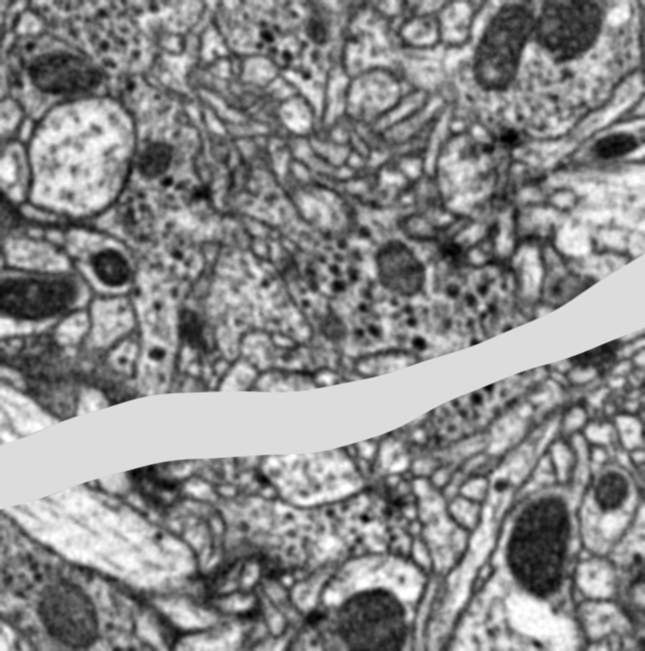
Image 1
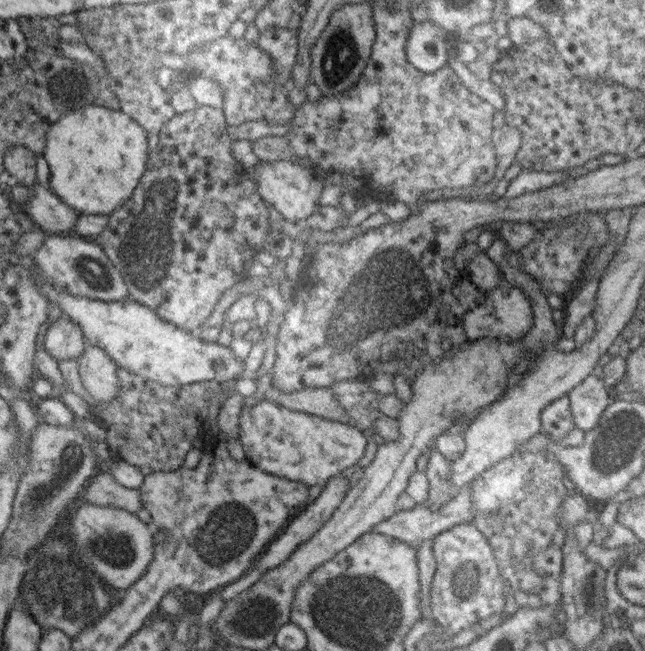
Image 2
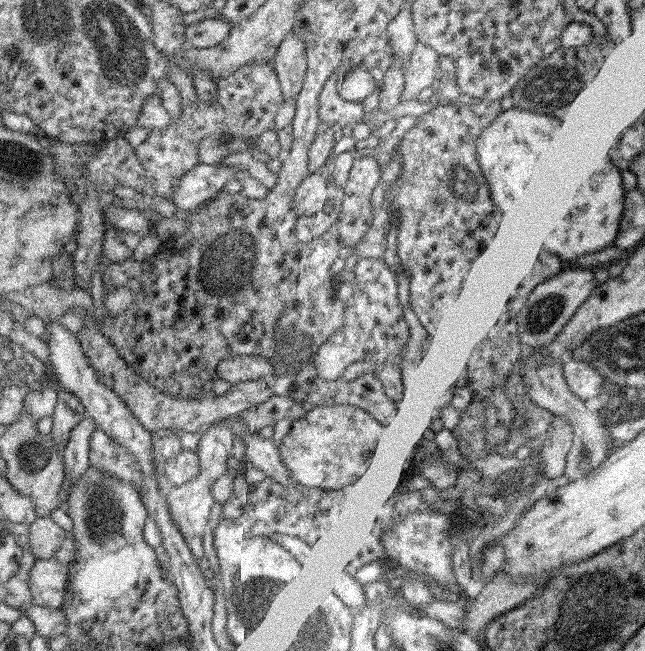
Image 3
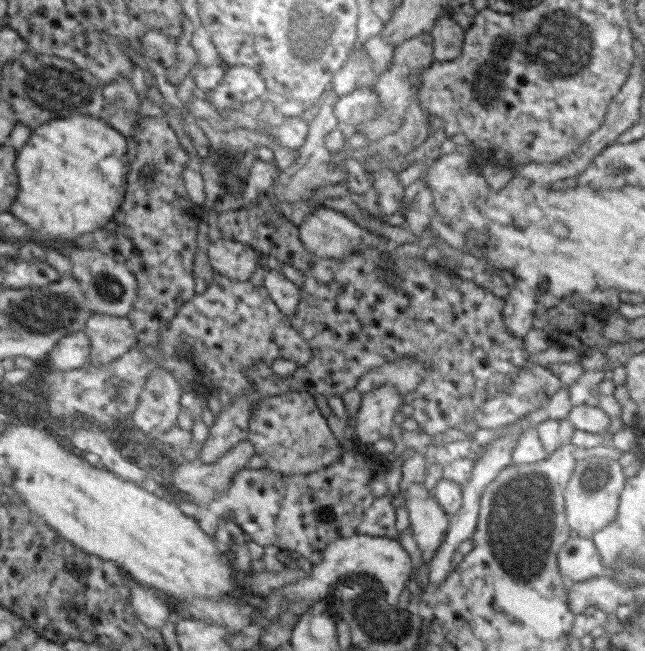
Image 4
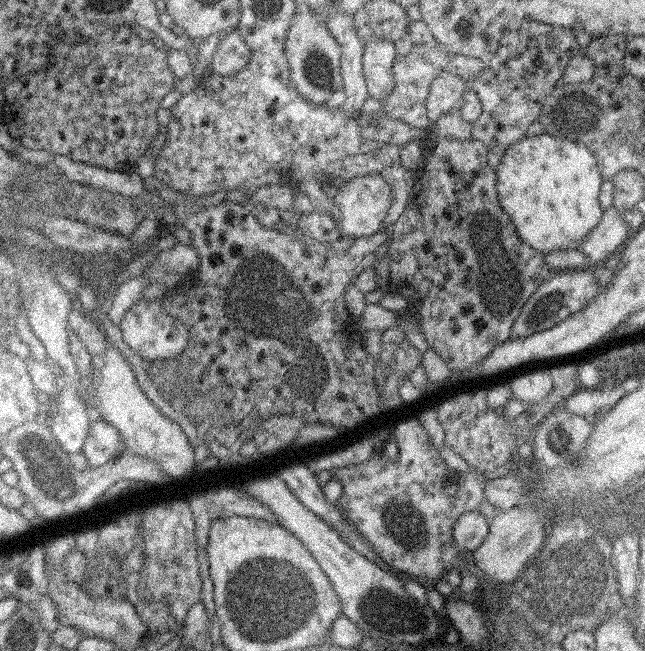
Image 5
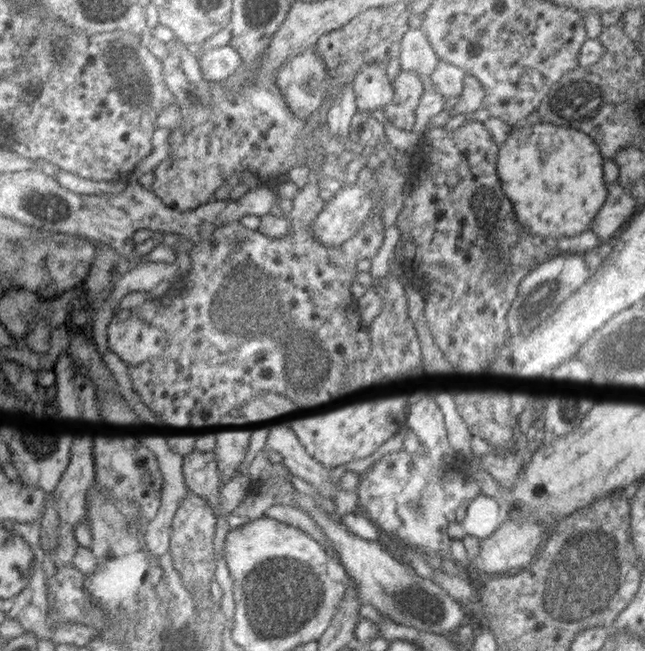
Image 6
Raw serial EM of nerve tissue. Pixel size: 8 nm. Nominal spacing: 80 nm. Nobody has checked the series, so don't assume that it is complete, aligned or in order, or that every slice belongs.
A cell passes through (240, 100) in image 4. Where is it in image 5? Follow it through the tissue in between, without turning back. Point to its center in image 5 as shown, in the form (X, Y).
(378, 55)

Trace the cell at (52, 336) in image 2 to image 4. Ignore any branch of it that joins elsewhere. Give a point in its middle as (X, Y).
(72, 352)

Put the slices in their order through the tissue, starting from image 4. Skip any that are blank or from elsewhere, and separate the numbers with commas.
4, 1, 3, 6, 5, 2

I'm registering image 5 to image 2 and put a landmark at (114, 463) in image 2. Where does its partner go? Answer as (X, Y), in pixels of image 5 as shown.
(518, 457)

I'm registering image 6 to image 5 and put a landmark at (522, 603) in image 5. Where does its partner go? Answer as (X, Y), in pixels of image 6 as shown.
(534, 596)

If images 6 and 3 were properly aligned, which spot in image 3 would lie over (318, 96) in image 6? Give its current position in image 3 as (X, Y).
(307, 64)

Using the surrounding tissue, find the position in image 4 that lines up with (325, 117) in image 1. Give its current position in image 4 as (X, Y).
(317, 131)

